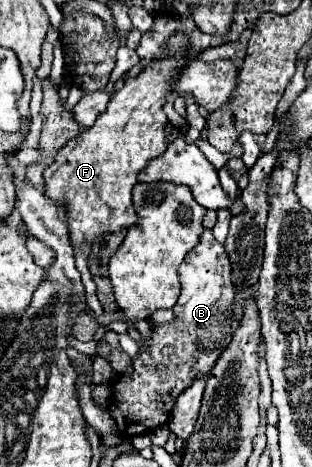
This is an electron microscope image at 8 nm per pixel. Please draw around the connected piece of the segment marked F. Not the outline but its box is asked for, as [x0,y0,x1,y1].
[43,33,187,316]

